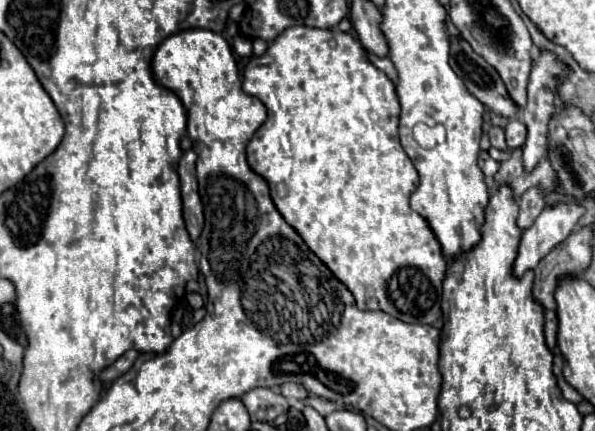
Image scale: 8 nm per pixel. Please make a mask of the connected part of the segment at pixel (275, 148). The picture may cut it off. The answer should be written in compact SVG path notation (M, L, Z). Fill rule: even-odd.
M292 26L282 32L266 50L262 56L252 56L246 70L244 70L244 82L242 88L246 94L256 96L266 108L268 118L266 122L256 130L252 140L246 146L246 158L250 168L262 176L268 182L270 196L278 212L284 216L284 220L302 236L306 246L332 270L332 274L354 294L356 304L360 310L384 310L390 316L410 322L410 324L436 324L442 316L440 304L442 304L442 280L446 272L446 260L442 254L442 246L436 240L432 228L428 222L410 208L408 198L416 190L418 184L418 172L406 152L400 146L398 140L398 116L400 116L400 102L394 88L394 82L374 68L368 58L366 50L358 40L354 40L350 34L340 30L320 30L320 28L308 28L308 26Z

